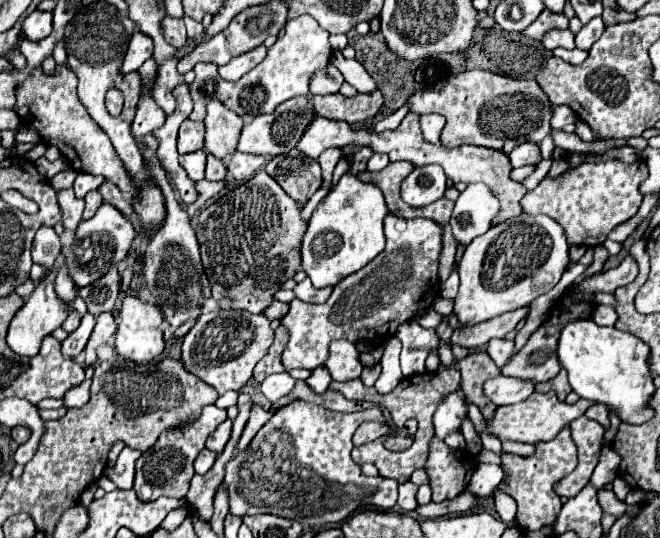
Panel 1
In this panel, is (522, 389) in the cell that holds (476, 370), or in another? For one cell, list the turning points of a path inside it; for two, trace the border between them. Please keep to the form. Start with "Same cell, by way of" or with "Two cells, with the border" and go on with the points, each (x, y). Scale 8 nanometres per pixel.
Two cells, with the border (498, 406), (494, 403), (491, 403), (489, 400), (486, 400), (486, 397), (483, 395), (483, 383), (488, 378), (493, 378), (501, 374)

